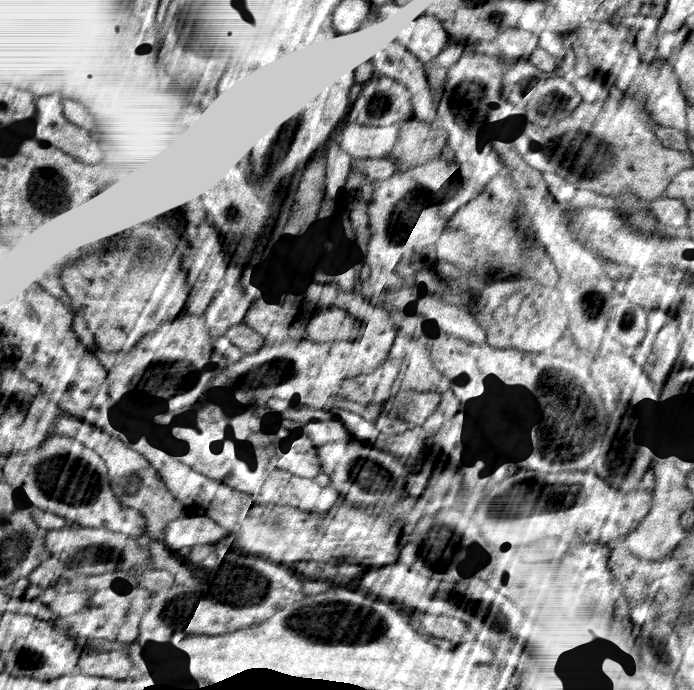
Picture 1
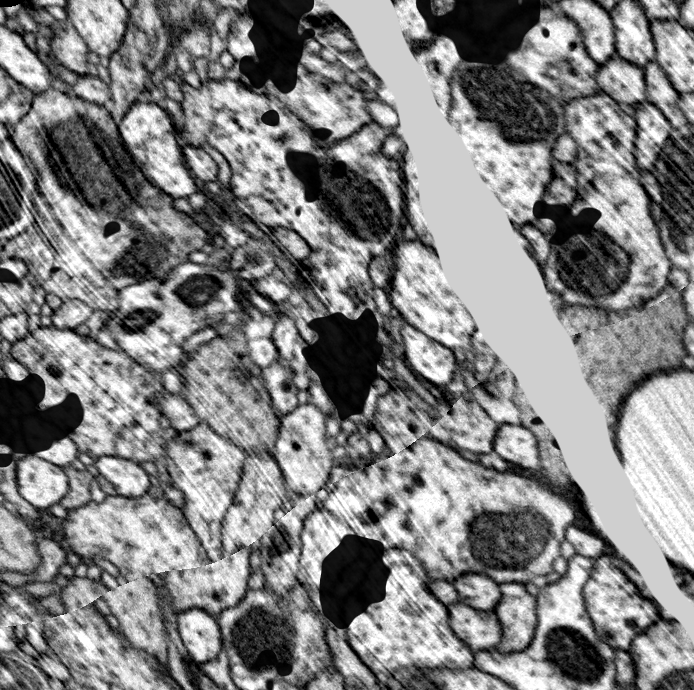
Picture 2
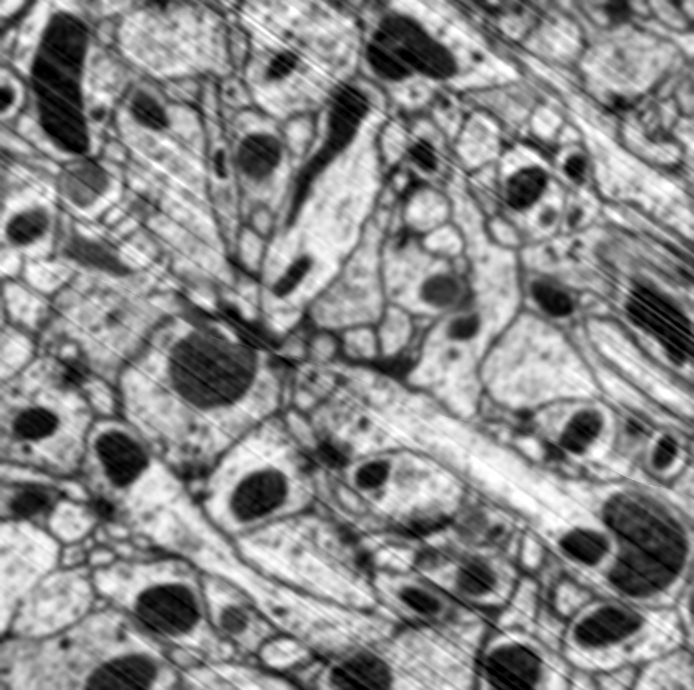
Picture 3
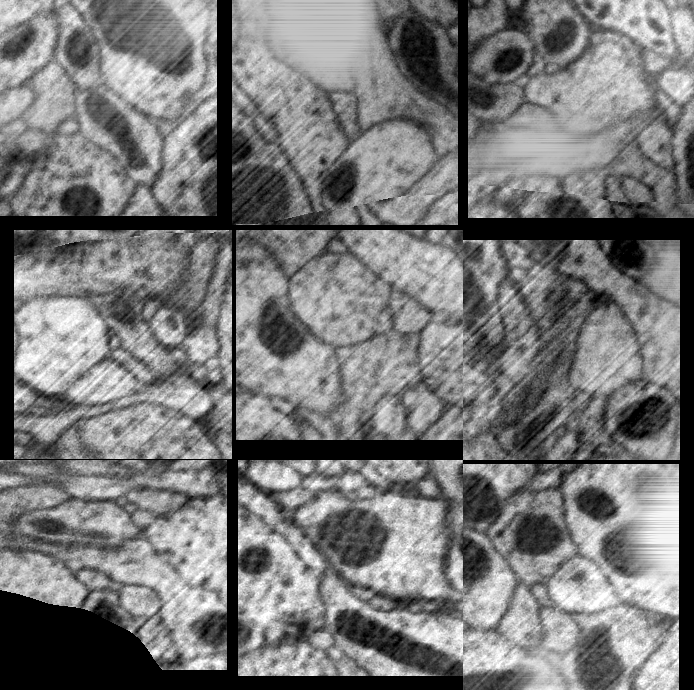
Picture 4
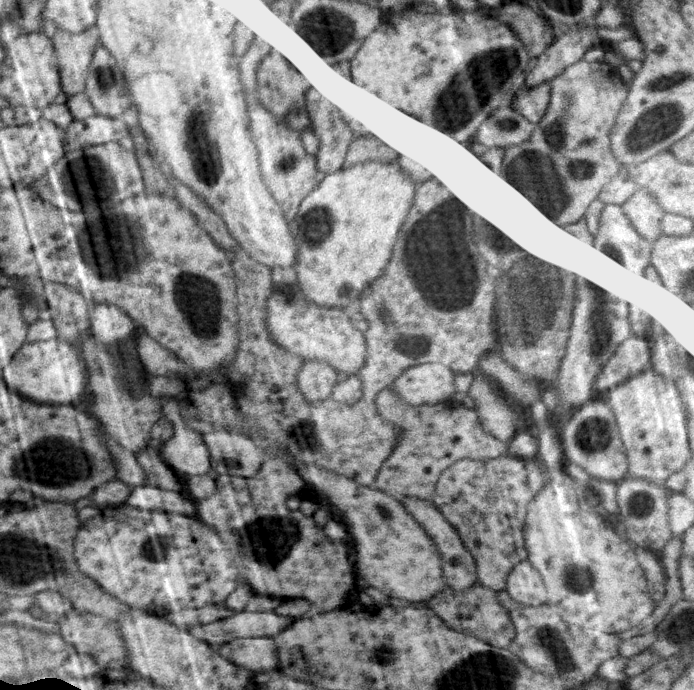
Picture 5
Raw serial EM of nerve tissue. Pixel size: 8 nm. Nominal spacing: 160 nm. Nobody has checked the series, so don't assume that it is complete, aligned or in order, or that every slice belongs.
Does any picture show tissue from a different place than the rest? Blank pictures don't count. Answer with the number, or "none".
2

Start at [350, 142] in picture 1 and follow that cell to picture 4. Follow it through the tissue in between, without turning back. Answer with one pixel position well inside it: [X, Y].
[588, 188]

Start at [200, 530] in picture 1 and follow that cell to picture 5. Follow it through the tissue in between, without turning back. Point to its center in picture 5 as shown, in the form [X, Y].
[186, 454]

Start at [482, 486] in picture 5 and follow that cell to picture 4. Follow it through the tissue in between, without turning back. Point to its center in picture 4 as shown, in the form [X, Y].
[530, 533]

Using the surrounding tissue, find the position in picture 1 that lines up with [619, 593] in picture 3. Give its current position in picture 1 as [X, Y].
[546, 463]

